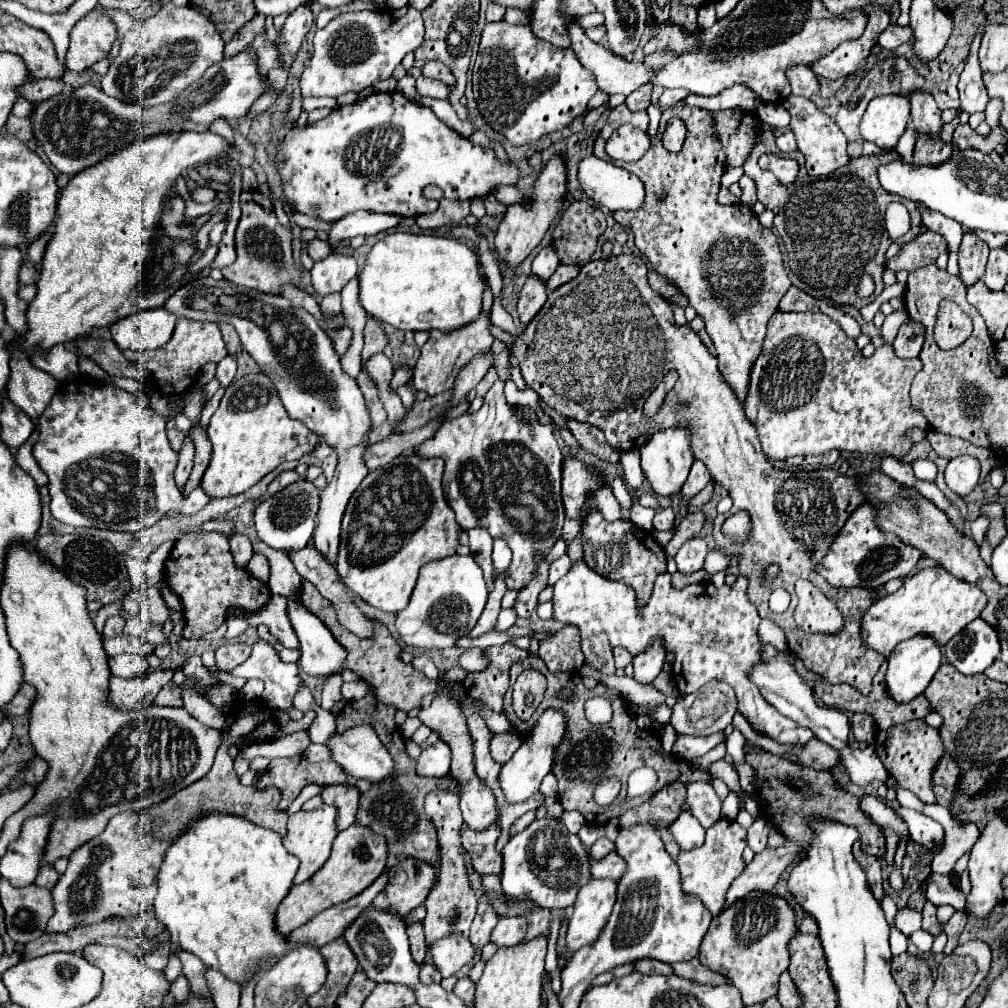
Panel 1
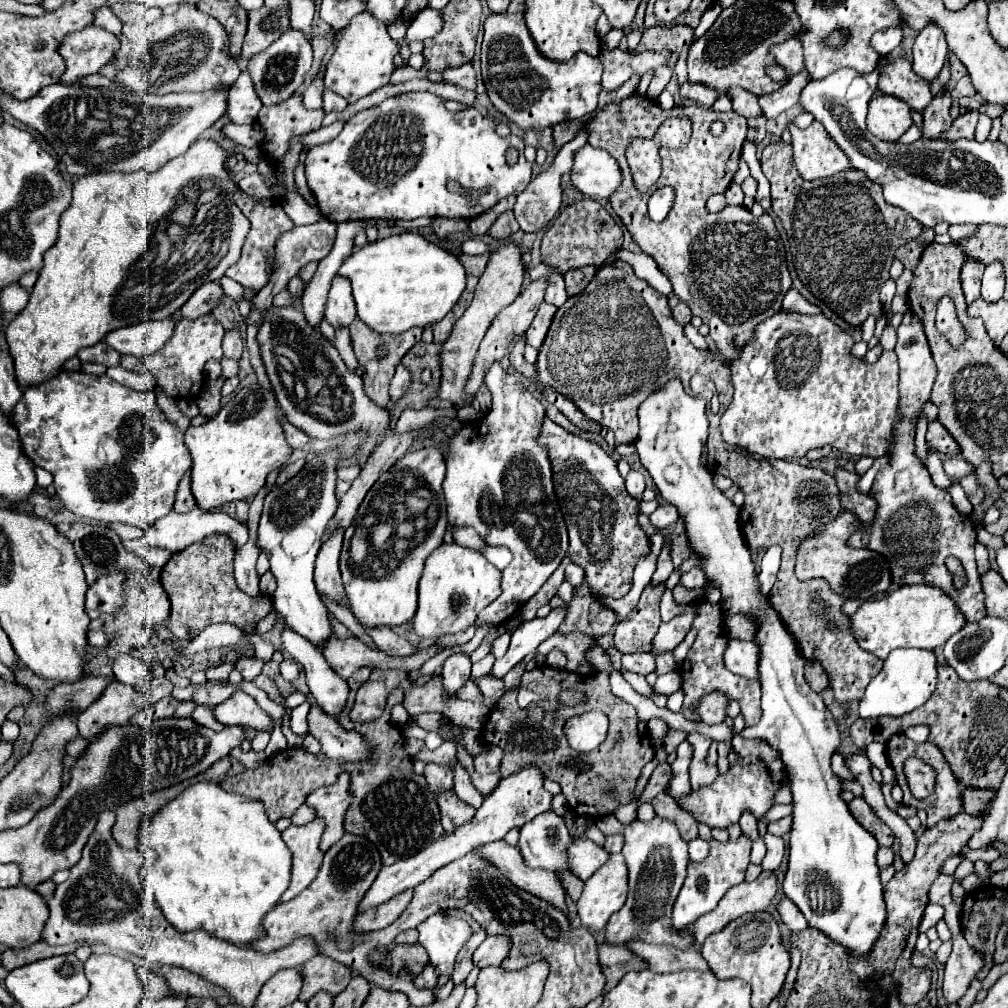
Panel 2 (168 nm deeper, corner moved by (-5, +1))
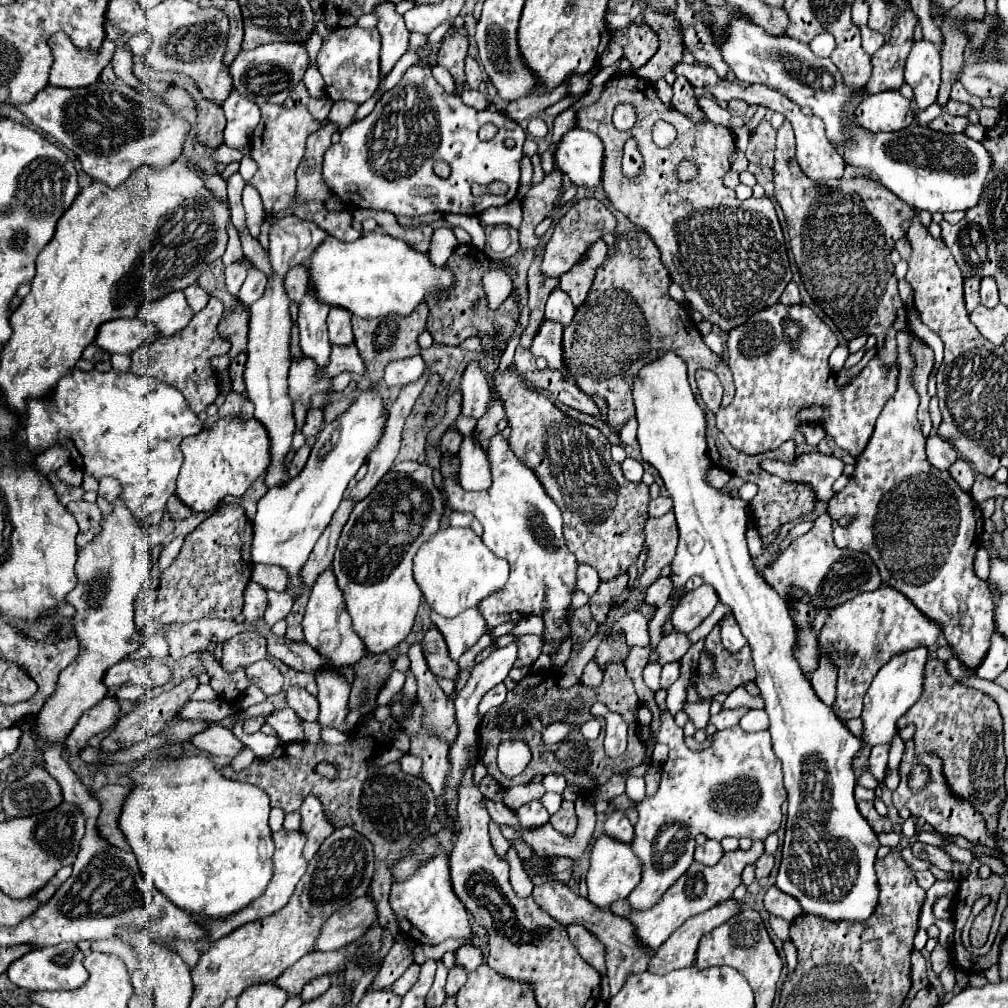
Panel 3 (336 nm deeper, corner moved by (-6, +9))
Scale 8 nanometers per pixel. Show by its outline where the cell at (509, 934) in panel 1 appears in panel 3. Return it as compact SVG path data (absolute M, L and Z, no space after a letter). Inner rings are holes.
M467 944L463 948L457 950L457 964L461 964L463 968L467 968L469 972L475 970L479 964L483 964L483 950L475 944Z

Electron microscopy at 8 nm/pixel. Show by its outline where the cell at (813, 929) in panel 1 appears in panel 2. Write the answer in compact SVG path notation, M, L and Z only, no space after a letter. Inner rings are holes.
M782 898L776 904L776 910L780 914L780 920L786 924L786 928L790 932L800 932L804 928L808 928L808 922L804 920L804 914L796 908L796 904L792 904L788 898Z

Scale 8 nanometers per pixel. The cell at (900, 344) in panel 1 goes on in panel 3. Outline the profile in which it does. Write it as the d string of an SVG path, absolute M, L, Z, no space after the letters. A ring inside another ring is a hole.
M901 330L901 332L897 332L897 352L899 352L899 386L897 386L897 392L895 392L895 396L885 404L881 416L877 418L875 432L873 432L873 436L871 436L871 440L869 440L865 452L857 458L857 470L853 472L853 480L829 502L829 508L827 508L827 510L829 510L829 514L831 514L833 520L835 520L835 522L833 522L833 538L835 538L835 544L837 544L839 548L851 548L851 550L867 552L867 554L873 558L873 562L877 564L883 582L885 582L887 586L891 586L891 588L903 592L905 596L909 596L909 600L913 600L913 604L915 604L925 616L929 616L931 620L935 620L937 624L941 624L941 626L943 626L943 634L945 634L947 642L951 644L955 656L957 656L965 666L969 666L969 668L975 670L977 664L979 664L979 662L983 660L983 656L987 654L987 648L989 648L989 634L993 632L993 602L991 602L991 594L989 594L987 582L981 580L981 578L977 578L975 572L973 572L975 552L979 550L981 538L983 538L983 516L981 516L981 512L979 512L975 500L973 500L967 492L963 492L963 490L959 488L959 484L949 476L949 472L941 472L941 470L933 468L933 466L929 464L927 456L925 456L925 438L923 438L921 428L919 428L919 422L917 422L919 394L917 394L915 384L913 384L913 378L911 378L911 376L913 376L913 370L915 370L915 366L917 366L913 354L911 354L911 344L913 344L913 342L921 342L921 338L919 338L915 332L911 332L911 330ZM843 516L851 518L851 522L849 522L847 526L839 526L839 524L837 524L837 520L843 518Z

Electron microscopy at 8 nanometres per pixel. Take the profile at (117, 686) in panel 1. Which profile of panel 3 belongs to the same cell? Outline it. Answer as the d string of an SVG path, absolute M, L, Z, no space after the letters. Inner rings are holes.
M105 696L99 704L95 704L91 710L87 710L77 726L71 730L69 738L65 740L65 746L71 754L81 752L87 746L87 740L107 728L111 728L119 718L119 700L115 696Z

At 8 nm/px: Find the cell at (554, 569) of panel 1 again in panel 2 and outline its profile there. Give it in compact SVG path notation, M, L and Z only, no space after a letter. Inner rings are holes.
M568 564L568 568L566 568L566 580L568 580L574 588L578 588L578 586L584 582L584 578L586 578L586 572L584 572L578 564Z

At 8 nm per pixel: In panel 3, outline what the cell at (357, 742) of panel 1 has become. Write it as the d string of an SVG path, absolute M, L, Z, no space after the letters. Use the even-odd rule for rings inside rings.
M289 688L285 690L285 700L287 700L287 706L295 710L295 714L307 722L311 720L317 720L319 716L319 700L317 696L309 694L305 688Z

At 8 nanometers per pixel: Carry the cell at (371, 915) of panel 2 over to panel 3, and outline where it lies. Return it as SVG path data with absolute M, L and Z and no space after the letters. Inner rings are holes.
M361 896L337 910L321 928L315 950L341 950L345 944L359 940L377 922L377 906L373 898Z

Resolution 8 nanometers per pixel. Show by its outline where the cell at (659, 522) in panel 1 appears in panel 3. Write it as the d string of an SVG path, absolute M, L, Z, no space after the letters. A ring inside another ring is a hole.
M659 496L659 498L651 500L651 504L649 504L649 516L659 518L659 516L667 514L671 508L673 508L673 500L669 496Z

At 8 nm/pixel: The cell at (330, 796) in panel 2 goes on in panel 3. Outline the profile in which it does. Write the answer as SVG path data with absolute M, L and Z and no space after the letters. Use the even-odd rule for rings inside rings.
M309 794L299 810L301 810L301 830L307 834L307 844L303 854L307 860L311 860L319 850L319 846L323 844L323 840L329 838L335 828L329 824L329 820L325 820L325 812L317 796Z

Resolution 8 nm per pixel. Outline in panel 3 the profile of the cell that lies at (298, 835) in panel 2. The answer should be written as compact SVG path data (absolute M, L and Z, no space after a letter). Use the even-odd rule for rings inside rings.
M283 828L283 830L279 830L279 832L273 832L273 840L275 840L275 856L273 856L273 860L275 860L275 874L273 874L273 880L269 882L269 886L267 886L267 890L265 890L263 896L259 896L249 908L243 908L241 912L237 912L237 914L233 914L233 916L229 916L229 918L205 920L205 918L199 916L199 914L193 916L193 920L197 920L199 924L207 924L211 942L213 942L213 940L219 940L221 936L233 932L235 928L239 928L239 926L243 926L243 924L247 924L247 922L253 922L253 920L257 920L257 918L263 918L263 916L269 916L269 914L281 910L281 908L289 902L291 894L295 892L297 882L301 880L301 876L305 874L307 864L309 864L309 862L305 860L305 856L303 856L305 832L301 832L301 830L285 830L285 828Z

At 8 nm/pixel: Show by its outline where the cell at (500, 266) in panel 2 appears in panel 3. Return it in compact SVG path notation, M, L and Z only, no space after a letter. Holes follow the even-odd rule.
M469 362L463 376L461 376L461 386L459 386L461 394L463 394L463 408L461 412L465 416L473 416L473 418L481 418L487 410L487 402L489 402L489 386L485 376L479 370L477 362Z

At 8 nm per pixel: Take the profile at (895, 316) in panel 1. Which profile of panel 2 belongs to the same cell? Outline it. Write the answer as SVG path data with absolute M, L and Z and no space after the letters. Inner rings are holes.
M886 326L884 332L882 332L882 338L880 338L880 344L884 350L894 350L894 344L896 344L896 330L894 326Z

